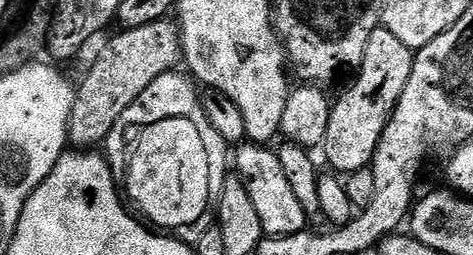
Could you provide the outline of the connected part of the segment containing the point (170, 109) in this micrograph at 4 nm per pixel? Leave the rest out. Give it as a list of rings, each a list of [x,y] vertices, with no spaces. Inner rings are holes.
[[[174,70],[163,74],[159,78],[155,78],[155,82],[151,82],[151,86],[147,86],[147,90],[143,90],[143,94],[139,94],[139,98],[135,98],[135,102],[131,102],[129,109],[123,114],[124,120],[161,120],[161,116],[182,116],[195,122],[187,122],[193,124],[193,128],[199,129],[199,135],[203,137],[203,146],[207,146],[207,162],[211,166],[211,186],[209,187],[209,199],[216,202],[221,199],[223,194],[223,186],[225,185],[226,176],[231,172],[231,148],[226,144],[225,139],[218,134],[215,126],[211,126],[211,122],[205,113],[205,105],[203,103],[202,93],[199,91],[198,85],[184,71]],[[161,92],[196,92],[194,96],[167,96],[167,98],[149,98],[153,94],[161,94]]]

